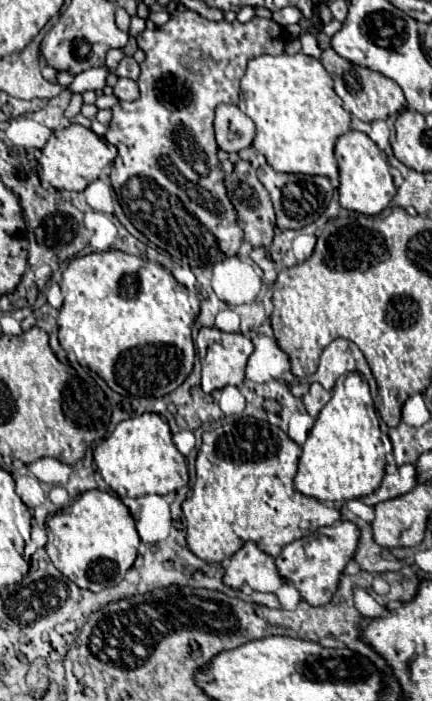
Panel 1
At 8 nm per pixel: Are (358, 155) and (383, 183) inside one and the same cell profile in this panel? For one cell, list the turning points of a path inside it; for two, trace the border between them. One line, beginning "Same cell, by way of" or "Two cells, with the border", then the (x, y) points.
Same cell, by way of (366, 167)

